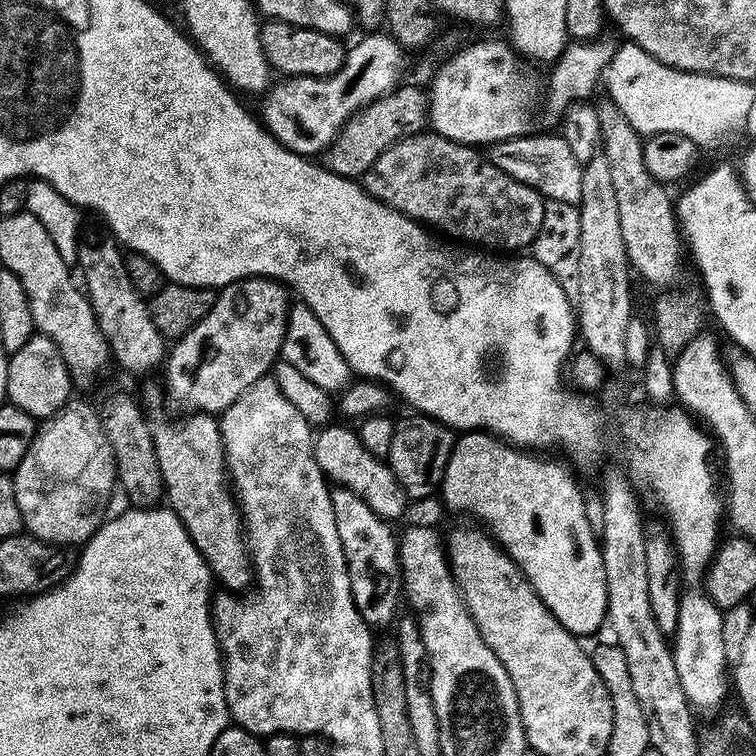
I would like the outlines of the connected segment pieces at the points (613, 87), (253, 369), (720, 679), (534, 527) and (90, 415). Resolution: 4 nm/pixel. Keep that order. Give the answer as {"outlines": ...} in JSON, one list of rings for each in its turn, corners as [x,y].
{"outlines":[[[[624,42],[619,45],[614,58],[608,63],[606,81],[607,95],[626,114],[630,126],[641,134],[656,133],[661,130],[686,135],[697,146],[712,144],[723,138],[727,132],[736,132],[748,120],[748,88],[742,80],[731,80],[721,76],[707,76],[701,72],[683,72],[681,68],[671,68],[655,60],[646,50],[636,44]]],[[[249,276],[247,280],[239,280],[219,289],[214,306],[210,306],[210,314],[206,314],[198,326],[175,341],[167,353],[166,392],[171,403],[173,400],[184,408],[192,407],[188,409],[196,414],[219,414],[227,410],[243,392],[250,390],[254,382],[269,375],[280,356],[280,347],[286,334],[290,311],[288,296],[290,292],[285,285],[267,276]]],[[[685,591],[681,595],[678,626],[671,645],[682,688],[691,707],[696,710],[716,708],[727,698],[728,692],[730,696],[730,676],[724,673],[726,661],[722,646],[724,612],[712,601],[711,596],[700,592]]],[[[468,430],[457,439],[454,450],[450,454],[450,462],[444,471],[444,483],[442,485],[442,496],[444,492],[444,504],[448,508],[453,508],[456,512],[465,512],[468,516],[473,516],[473,521],[479,522],[486,529],[489,536],[503,548],[504,552],[516,565],[519,566],[524,577],[530,582],[530,586],[542,598],[542,602],[558,618],[558,622],[577,638],[585,638],[591,632],[596,632],[606,624],[607,614],[607,584],[606,568],[603,565],[603,554],[601,552],[601,541],[598,539],[597,529],[592,529],[592,520],[588,517],[588,504],[584,501],[584,492],[580,489],[578,481],[572,477],[572,472],[564,464],[559,464],[556,460],[543,460],[543,455],[533,454],[519,446],[513,446],[507,440],[487,431]]],[[[88,404],[65,406],[55,416],[45,419],[37,427],[34,442],[26,450],[26,458],[14,469],[12,485],[18,502],[21,525],[27,535],[37,536],[48,544],[57,546],[83,546],[100,529],[106,519],[104,511],[108,508],[108,499],[112,496],[112,487],[117,487],[116,459],[110,442],[95,407]]]]}

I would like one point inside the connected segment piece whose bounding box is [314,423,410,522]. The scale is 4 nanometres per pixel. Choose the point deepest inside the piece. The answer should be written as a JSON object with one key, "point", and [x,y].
{"point":[346,462]}

